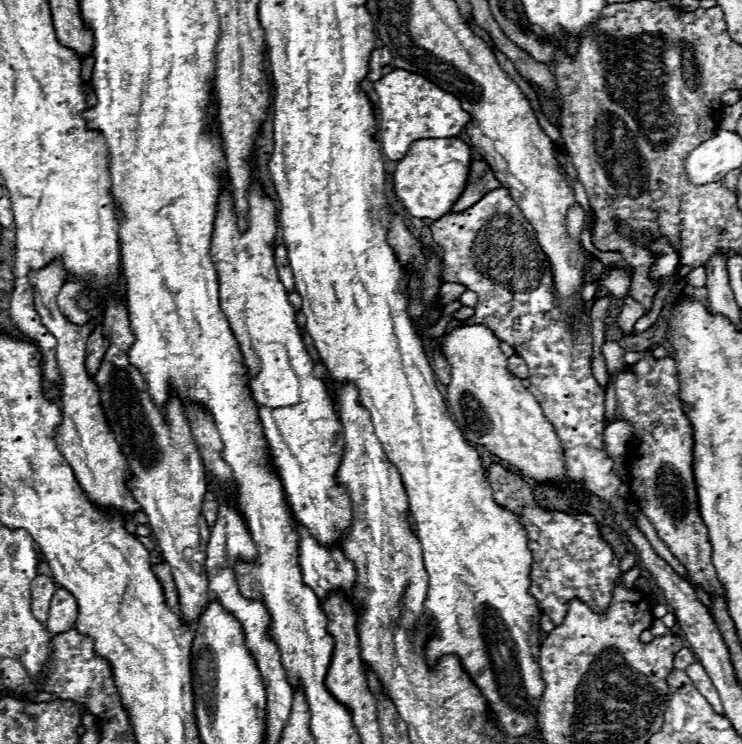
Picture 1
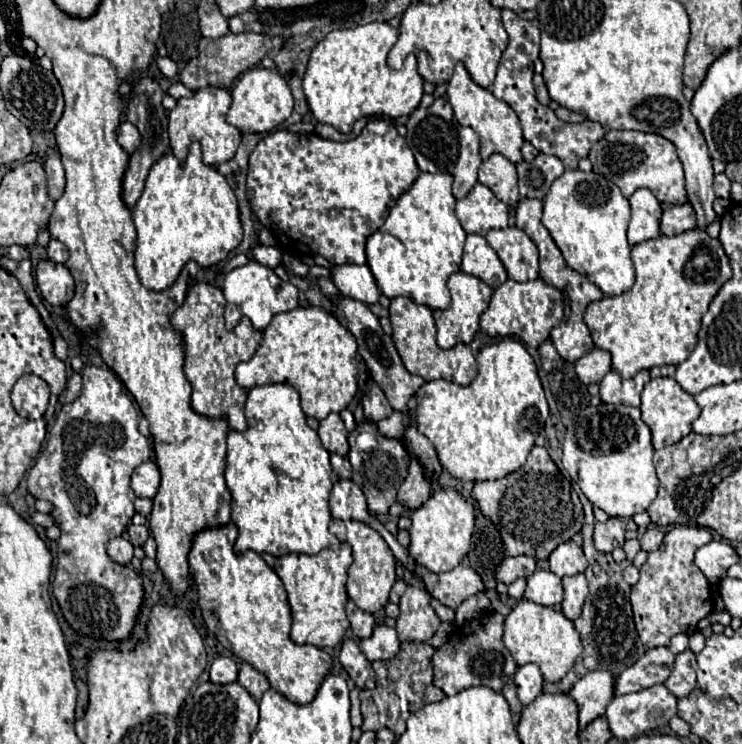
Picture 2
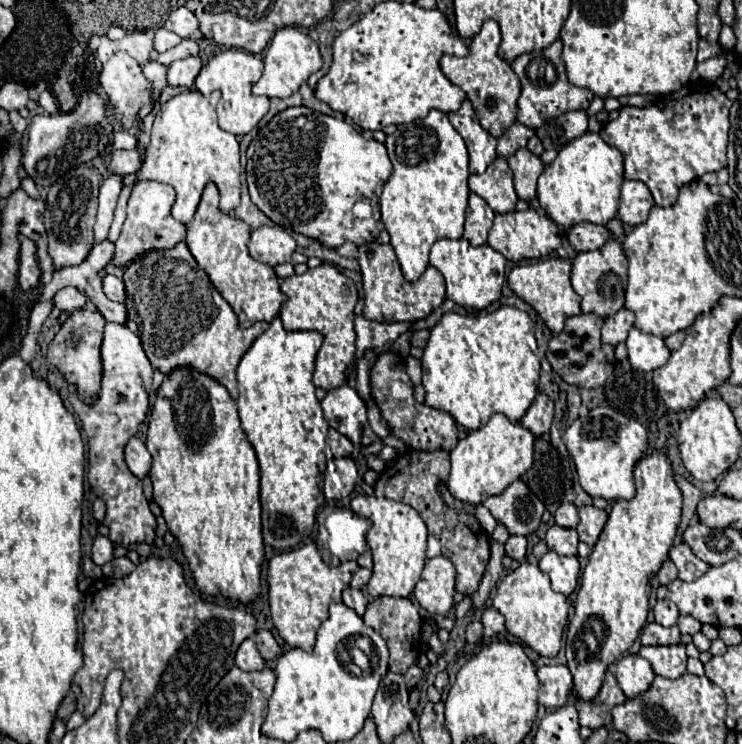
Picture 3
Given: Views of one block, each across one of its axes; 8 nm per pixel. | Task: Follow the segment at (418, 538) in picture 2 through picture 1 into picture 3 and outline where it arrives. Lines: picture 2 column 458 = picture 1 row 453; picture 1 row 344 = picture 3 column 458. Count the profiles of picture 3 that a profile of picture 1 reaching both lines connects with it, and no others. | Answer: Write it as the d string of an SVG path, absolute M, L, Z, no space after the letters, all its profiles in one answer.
M494 414L486 426L470 432L464 440L450 450L450 476L446 486L450 494L462 502L480 504L486 498L504 492L514 480L518 480L532 466L534 434L522 424L512 424L504 414Z

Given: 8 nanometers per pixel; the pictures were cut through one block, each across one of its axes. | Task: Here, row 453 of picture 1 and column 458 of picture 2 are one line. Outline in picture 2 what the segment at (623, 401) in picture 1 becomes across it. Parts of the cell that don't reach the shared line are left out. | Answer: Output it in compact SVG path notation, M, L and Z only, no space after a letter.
M490 612L472 622L470 628L460 630L458 638L450 640L442 648L436 648L432 658L434 686L444 690L446 696L456 696L460 690L472 686L488 686L500 692L518 670L518 664L514 662L512 654L502 644L502 624L504 616L500 612Z

